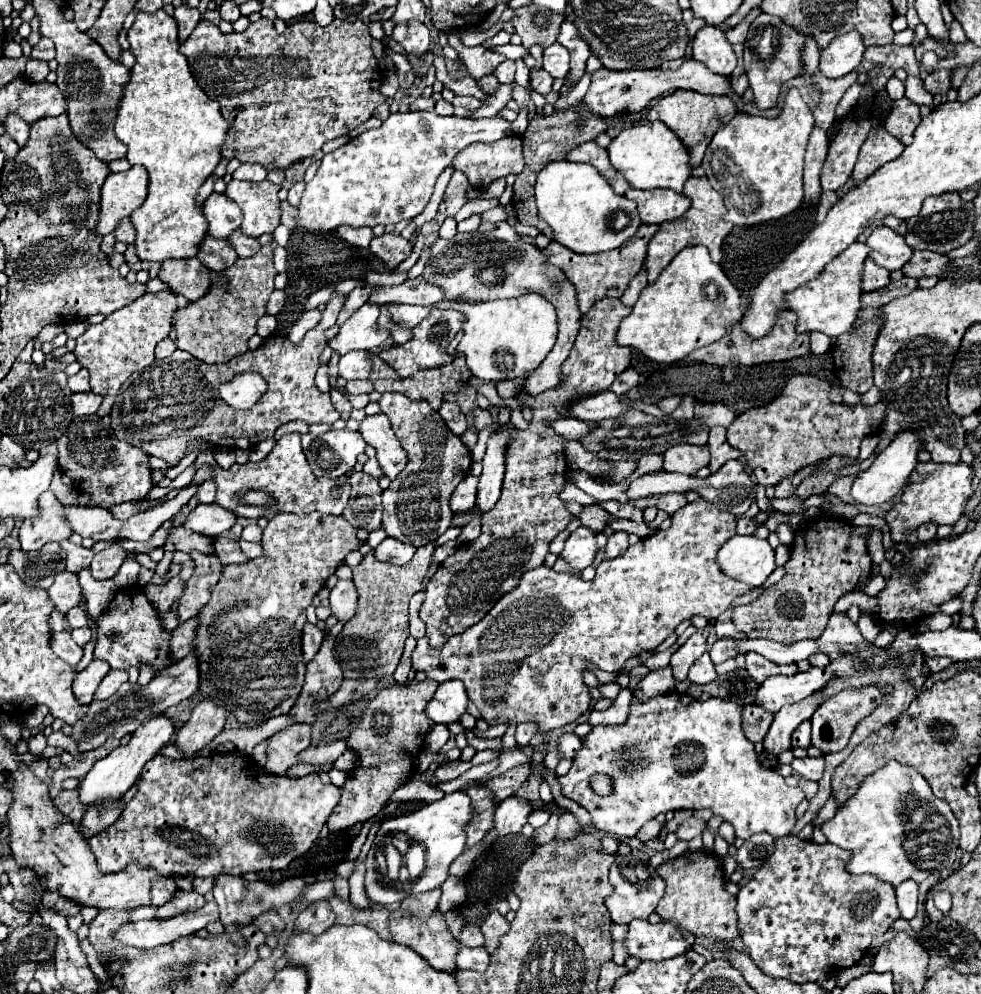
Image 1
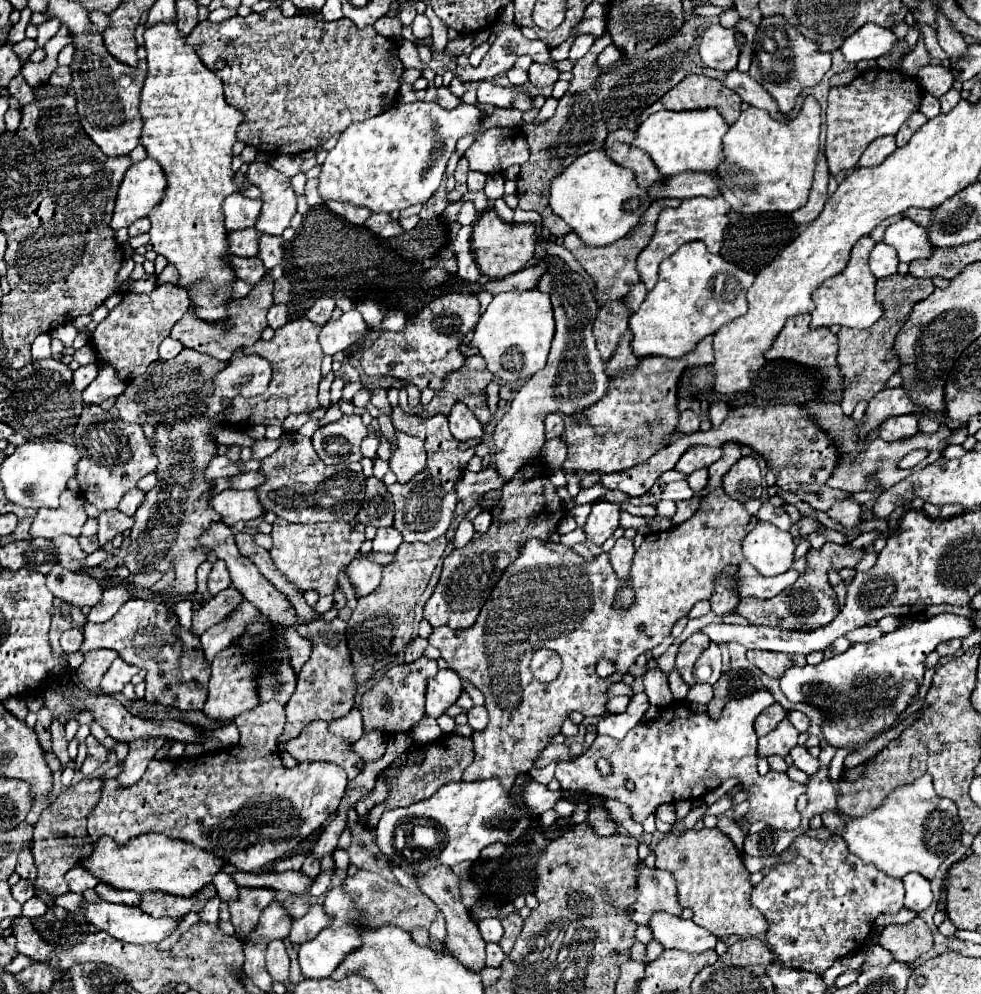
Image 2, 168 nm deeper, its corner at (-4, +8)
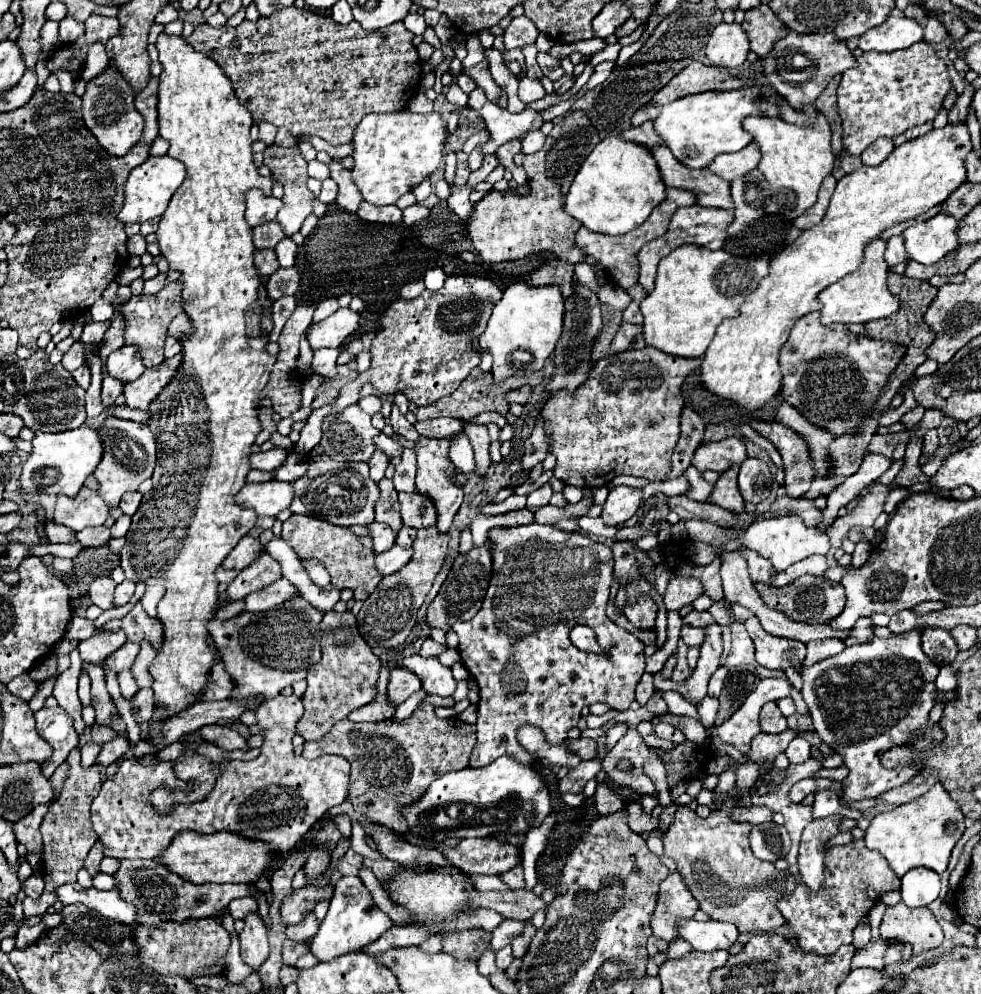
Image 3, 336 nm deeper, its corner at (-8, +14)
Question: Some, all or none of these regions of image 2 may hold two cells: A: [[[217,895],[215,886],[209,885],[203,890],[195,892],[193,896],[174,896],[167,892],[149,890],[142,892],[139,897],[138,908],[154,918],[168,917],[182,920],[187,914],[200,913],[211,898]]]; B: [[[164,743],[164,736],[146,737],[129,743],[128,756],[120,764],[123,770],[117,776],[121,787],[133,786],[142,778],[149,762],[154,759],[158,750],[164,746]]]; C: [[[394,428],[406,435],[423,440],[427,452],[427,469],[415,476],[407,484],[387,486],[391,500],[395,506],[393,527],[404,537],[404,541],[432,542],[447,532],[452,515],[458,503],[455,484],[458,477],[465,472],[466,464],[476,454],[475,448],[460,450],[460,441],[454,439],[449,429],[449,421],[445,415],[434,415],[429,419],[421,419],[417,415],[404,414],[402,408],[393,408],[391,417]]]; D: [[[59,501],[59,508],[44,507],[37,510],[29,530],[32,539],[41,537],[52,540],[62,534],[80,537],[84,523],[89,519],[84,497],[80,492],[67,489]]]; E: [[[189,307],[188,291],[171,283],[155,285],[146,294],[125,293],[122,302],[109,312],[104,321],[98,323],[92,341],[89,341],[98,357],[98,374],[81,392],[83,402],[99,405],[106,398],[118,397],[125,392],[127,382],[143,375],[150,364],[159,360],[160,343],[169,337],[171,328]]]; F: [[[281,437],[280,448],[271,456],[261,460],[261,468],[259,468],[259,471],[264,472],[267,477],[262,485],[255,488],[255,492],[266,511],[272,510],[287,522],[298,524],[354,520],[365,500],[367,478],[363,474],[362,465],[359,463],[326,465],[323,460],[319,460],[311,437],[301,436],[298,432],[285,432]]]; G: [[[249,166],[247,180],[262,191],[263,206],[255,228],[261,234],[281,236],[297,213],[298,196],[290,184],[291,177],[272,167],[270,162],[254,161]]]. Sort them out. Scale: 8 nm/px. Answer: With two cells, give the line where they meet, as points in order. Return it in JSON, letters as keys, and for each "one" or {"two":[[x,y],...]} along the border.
{"A":"one","B":"one","C":"one","D":"one","E":{"two":[[98,358],[106,360],[116,374],[127,381]]},"F":"one","G":"one"}

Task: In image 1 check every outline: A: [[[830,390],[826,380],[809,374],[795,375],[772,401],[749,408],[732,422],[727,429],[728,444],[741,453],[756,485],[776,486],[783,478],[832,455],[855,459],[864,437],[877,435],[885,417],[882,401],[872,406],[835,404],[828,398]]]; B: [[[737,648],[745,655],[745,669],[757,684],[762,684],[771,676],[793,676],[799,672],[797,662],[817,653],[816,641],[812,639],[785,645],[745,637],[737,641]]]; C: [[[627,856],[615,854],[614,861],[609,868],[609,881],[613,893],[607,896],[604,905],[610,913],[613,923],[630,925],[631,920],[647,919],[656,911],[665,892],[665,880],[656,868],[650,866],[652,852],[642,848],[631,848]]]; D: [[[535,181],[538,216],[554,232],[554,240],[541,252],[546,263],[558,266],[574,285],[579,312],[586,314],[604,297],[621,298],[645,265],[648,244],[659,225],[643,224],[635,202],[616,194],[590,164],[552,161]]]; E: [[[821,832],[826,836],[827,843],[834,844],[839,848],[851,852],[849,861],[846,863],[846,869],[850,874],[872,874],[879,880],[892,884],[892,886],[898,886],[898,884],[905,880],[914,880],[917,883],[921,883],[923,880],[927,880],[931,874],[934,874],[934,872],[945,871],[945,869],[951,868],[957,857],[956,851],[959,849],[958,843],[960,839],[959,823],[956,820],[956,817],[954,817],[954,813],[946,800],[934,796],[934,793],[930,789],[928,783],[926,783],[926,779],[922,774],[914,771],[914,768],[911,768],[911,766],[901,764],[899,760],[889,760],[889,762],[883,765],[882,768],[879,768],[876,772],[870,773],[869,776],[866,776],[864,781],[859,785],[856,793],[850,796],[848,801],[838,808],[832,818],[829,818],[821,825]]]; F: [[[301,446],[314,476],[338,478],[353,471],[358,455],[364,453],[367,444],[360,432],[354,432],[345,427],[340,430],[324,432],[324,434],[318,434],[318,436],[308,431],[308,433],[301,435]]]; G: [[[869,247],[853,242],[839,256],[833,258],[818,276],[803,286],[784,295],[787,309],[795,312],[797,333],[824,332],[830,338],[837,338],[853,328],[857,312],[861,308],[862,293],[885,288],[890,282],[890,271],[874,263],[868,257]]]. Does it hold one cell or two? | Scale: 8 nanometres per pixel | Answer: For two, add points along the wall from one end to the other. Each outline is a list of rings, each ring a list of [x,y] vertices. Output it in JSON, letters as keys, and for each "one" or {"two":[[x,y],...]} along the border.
{"A":"one","B":{"two":[[745,655],[749,651],[755,650],[774,663],[785,664],[791,662],[796,664]]},"C":"one","D":{"two":[[642,223],[624,243],[597,253],[582,254],[571,251],[553,240]]},"E":"one","F":"one","G":{"two":[[867,256],[863,260],[860,273],[860,285],[863,292]]}}

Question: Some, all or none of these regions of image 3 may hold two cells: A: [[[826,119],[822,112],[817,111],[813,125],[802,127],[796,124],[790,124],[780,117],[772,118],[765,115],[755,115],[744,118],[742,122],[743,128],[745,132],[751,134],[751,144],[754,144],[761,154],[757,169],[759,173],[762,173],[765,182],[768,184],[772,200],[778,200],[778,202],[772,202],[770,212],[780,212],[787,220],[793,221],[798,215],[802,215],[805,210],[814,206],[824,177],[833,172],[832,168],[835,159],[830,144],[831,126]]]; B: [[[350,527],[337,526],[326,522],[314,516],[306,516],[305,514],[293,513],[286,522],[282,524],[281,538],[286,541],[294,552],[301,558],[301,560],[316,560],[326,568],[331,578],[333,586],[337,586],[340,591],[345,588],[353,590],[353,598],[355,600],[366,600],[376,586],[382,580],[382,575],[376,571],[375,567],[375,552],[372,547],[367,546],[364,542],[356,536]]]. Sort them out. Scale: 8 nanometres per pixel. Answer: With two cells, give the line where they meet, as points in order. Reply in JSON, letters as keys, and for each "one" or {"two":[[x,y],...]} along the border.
{"A":"one","B":"one"}

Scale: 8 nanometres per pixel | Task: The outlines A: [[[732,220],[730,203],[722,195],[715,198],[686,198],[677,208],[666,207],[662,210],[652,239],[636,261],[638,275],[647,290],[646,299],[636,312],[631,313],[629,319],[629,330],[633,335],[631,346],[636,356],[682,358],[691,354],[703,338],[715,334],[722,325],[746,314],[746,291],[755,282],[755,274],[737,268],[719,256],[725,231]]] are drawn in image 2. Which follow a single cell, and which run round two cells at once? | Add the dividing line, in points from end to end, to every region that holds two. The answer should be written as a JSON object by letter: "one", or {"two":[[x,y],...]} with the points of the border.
{"A":{"two":[[718,255],[712,253],[699,240],[683,243],[659,264],[655,284],[647,291]]}}

